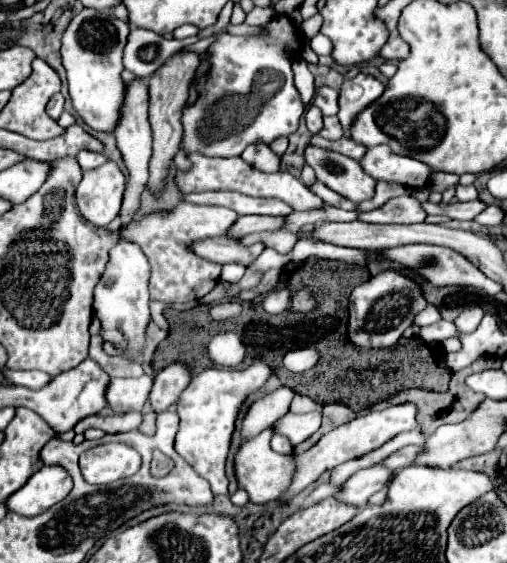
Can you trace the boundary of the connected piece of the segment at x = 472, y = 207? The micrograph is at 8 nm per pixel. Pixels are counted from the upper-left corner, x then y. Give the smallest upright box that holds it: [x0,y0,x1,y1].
[422,200,486,220]

